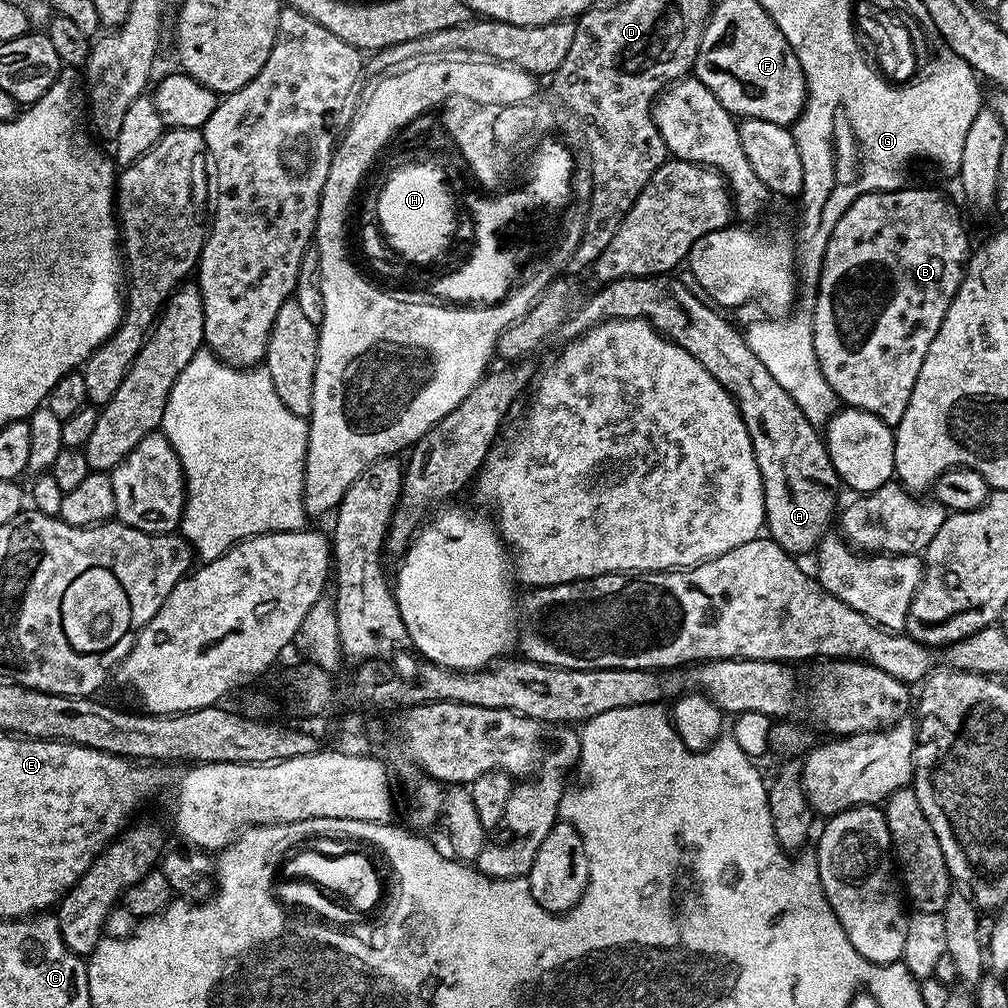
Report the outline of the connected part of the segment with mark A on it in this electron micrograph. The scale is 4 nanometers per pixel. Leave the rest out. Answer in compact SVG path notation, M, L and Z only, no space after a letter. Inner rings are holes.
M665 274L609 280L593 296L586 297L580 309L565 324L564 311L572 304L572 288L564 278L557 278L544 289L530 310L522 314L522 318L502 330L495 355L499 359L501 356L504 362L523 361L535 348L542 347L544 339L560 327L561 334L568 336L564 338L575 338L609 318L648 321L661 336L694 354L694 358L706 366L708 373L731 392L750 434L752 449L756 451L758 470L764 483L767 535L791 556L803 557L803 552L811 548L813 551L824 539L838 512L836 487L841 487L842 481L828 456L825 437L816 433L819 432L817 425L810 423L798 402L794 402L778 382L774 382L774 374L762 366L746 336L744 341L743 334L726 317L719 316L724 314L699 295L696 297L674 277Z

